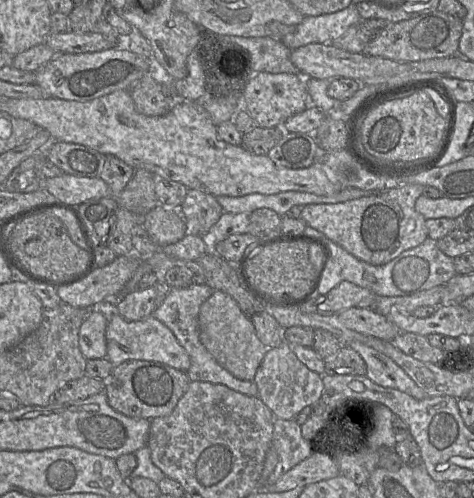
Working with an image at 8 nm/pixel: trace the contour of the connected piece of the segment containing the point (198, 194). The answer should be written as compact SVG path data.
M188 189L178 211L186 222L187 233L208 239L211 227L224 213L214 195L193 189Z

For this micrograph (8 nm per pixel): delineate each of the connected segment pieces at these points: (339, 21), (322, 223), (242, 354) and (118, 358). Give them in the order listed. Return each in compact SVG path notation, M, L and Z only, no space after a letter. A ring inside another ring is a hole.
M350 4L343 10L319 16L305 16L296 26L294 32L282 38L284 46L291 50L311 44L332 44L332 41L342 36L346 30L362 19L355 4Z
M401 184L346 202L307 204L302 207L301 219L356 258L371 265L383 265L428 238L426 219L415 209L423 188L420 184Z
M213 291L212 295L200 306L198 322L200 341L218 364L238 379L253 381L268 349L257 337L252 321L240 309L237 302L222 291Z
M113 314L108 317L105 337L106 359L114 366L128 360L145 360L159 362L183 372L187 372L190 367L190 357L186 350L172 331L152 315L140 321L127 321L119 314Z

